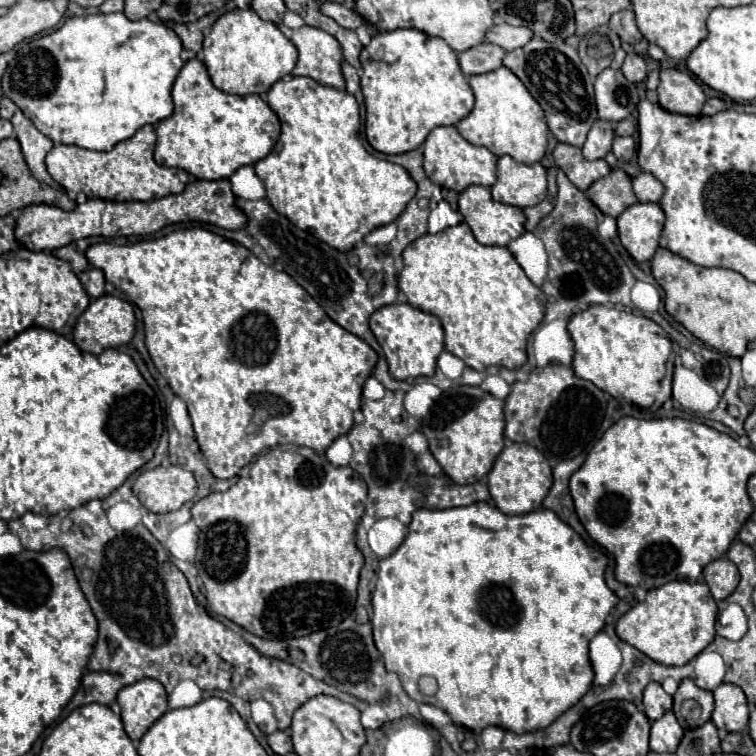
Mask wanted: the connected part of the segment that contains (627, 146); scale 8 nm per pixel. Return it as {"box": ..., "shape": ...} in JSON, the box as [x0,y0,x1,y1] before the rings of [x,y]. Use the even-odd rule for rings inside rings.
{"box":[612,138,636,160],"shape":[[[614,138],[612,142],[612,152],[618,160],[630,160],[634,156],[636,142],[632,138]]]}

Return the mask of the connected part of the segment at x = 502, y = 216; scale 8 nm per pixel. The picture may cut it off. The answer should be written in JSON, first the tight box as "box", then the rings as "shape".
{"box":[458,186,524,246],"shape":[[[468,186],[464,192],[460,192],[458,210],[464,216],[464,222],[470,226],[474,238],[480,244],[508,246],[510,240],[518,238],[524,232],[524,214],[522,214],[522,210],[514,208],[514,206],[494,202],[492,194],[490,194],[490,188],[486,188],[486,186]]]}

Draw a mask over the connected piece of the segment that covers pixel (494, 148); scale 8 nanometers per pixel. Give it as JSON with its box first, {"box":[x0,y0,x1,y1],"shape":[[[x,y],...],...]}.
{"box":[456,66,548,164],"shape":[[[506,66],[486,74],[470,76],[468,84],[476,102],[472,112],[456,124],[460,136],[474,146],[488,148],[496,156],[508,154],[522,164],[540,162],[548,146],[548,128],[542,108],[526,90],[526,86]]]}

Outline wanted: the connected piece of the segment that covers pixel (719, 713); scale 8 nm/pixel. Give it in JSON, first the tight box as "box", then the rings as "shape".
{"box":[712,684,748,732],"shape":[[[720,684],[714,690],[712,722],[718,730],[738,732],[748,724],[748,704],[744,692],[736,684]]]}

